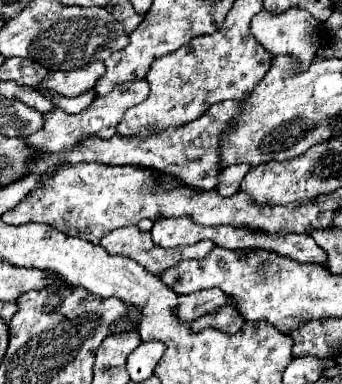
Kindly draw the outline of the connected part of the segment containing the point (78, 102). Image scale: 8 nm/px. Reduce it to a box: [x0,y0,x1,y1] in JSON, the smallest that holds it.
[44,91,96,114]

